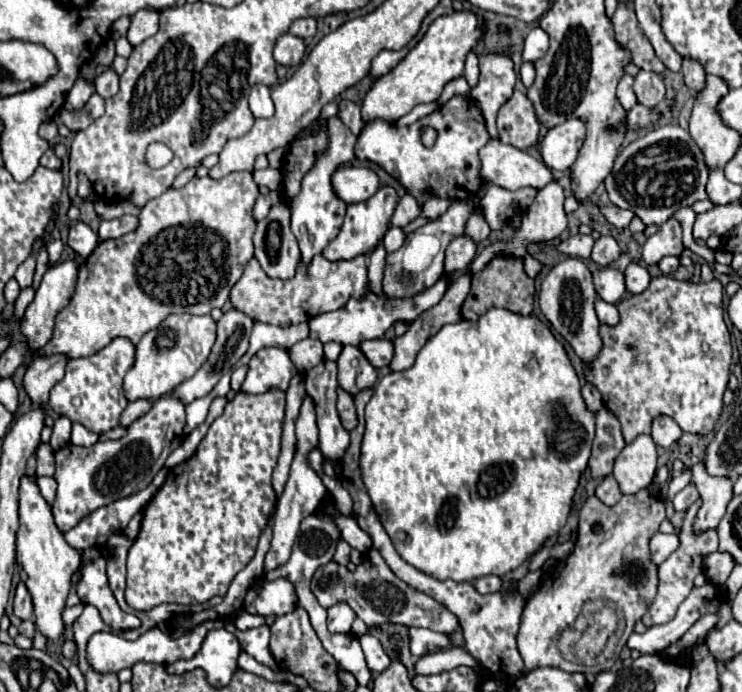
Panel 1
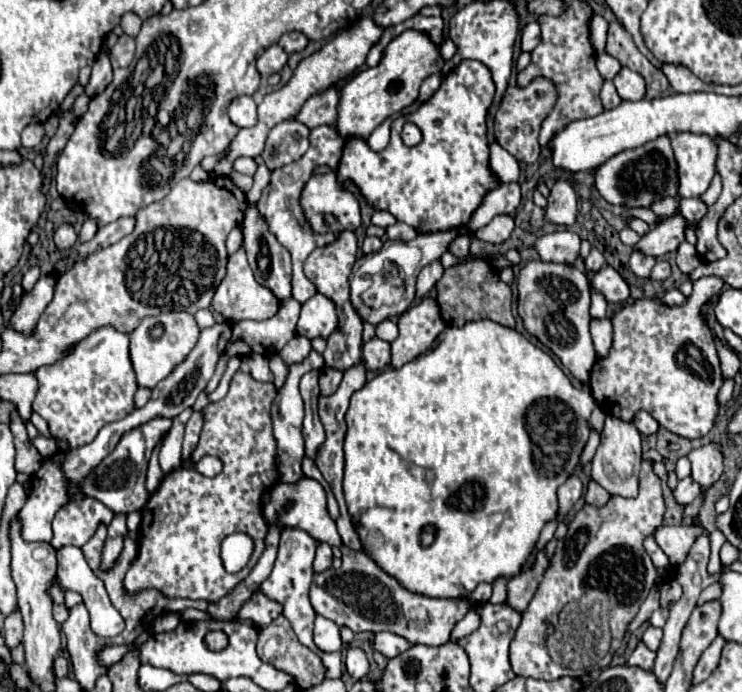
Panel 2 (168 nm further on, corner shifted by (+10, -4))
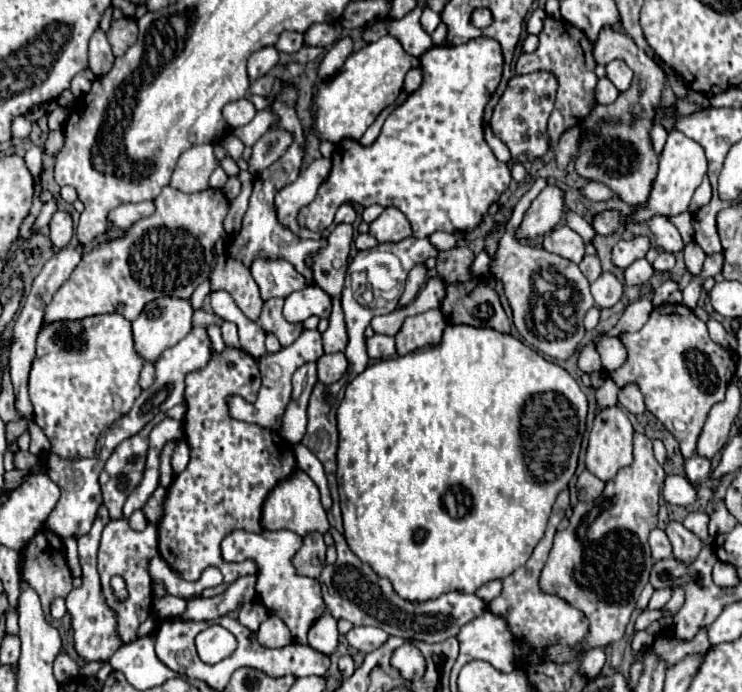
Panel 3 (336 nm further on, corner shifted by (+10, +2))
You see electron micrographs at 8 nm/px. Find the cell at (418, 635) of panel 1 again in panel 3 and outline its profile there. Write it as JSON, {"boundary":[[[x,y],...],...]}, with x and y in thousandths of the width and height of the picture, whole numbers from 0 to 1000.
{"boundary":[[[477,905],[469,916],[466,925],[474,936],[485,942],[501,942],[509,934],[515,934],[523,925],[523,916],[515,913],[512,908],[493,908],[493,905]]]}

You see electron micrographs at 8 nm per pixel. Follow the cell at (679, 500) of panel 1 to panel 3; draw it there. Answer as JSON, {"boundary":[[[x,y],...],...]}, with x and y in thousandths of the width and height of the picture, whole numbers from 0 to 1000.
{"boundary":[[[935,656],[930,665],[925,665],[925,688],[927,688],[927,694],[938,697],[938,694],[954,691],[957,676],[960,676],[957,671],[960,671],[957,662],[949,662],[949,659]]]}

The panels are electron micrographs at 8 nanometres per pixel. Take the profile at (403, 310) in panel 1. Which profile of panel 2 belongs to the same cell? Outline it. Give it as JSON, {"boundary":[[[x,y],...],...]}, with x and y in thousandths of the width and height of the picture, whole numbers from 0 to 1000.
{"boundary":[[[423,425],[415,436],[407,439],[402,462],[404,486],[412,486],[418,491],[423,488],[442,491],[453,474],[456,474],[456,454],[450,448],[450,439],[439,428]]]}

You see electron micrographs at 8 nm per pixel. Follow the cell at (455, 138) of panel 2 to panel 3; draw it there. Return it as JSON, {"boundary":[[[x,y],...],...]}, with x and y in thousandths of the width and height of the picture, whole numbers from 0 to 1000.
{"boundary":[[[647,52],[644,58],[631,58],[628,64],[620,66],[582,66],[580,75],[571,75],[566,81],[566,101],[569,101],[569,121],[561,133],[555,133],[518,176],[515,185],[515,197],[523,197],[523,214],[509,214],[507,220],[507,205],[501,211],[488,211],[480,202],[461,202],[458,208],[453,208],[450,223],[447,223],[447,246],[445,254],[434,263],[434,269],[429,272],[429,283],[423,286],[423,292],[418,292],[412,301],[407,301],[407,306],[402,306],[402,324],[407,329],[415,329],[420,335],[434,335],[437,329],[442,329],[450,318],[450,309],[456,303],[458,295],[474,292],[474,295],[488,295],[488,298],[501,298],[501,295],[512,295],[512,298],[534,298],[536,303],[542,303],[555,327],[555,341],[558,344],[577,344],[582,335],[636,335],[650,315],[658,309],[660,295],[671,292],[677,277],[685,272],[690,254],[685,251],[685,237],[677,237],[668,231],[668,225],[663,223],[663,217],[658,214],[655,202],[652,202],[652,191],[650,191],[650,162],[655,147],[660,145],[663,133],[668,130],[668,124],[674,121],[674,110],[677,110],[677,69],[668,58],[660,58],[658,52]]]}

